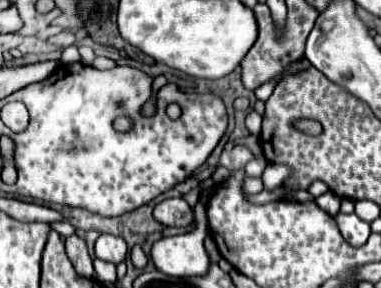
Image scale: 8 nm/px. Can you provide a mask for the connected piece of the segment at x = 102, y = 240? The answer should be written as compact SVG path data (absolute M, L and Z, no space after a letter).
M101 234L95 242L95 256L99 260L111 262L111 264L119 264L125 260L127 256L127 244L123 238L113 236L113 234Z

